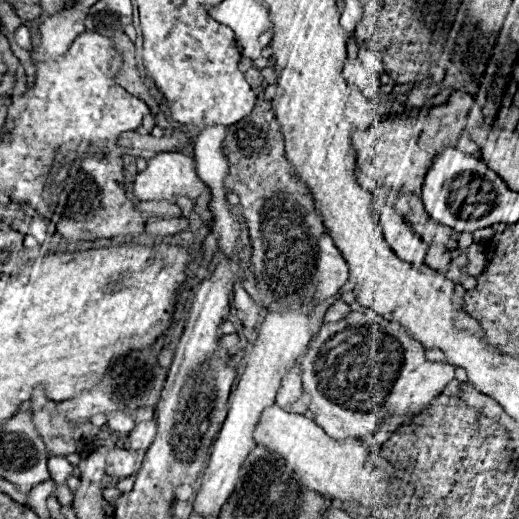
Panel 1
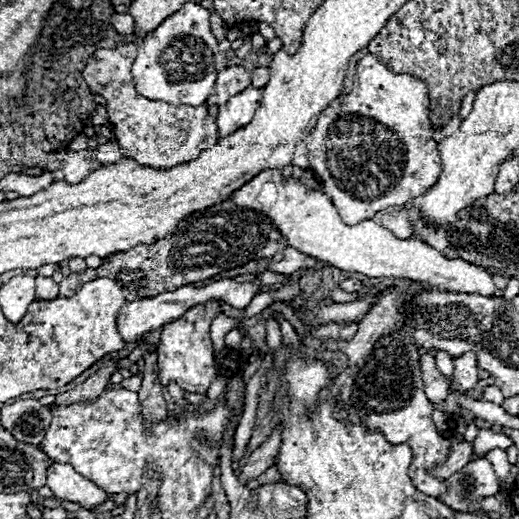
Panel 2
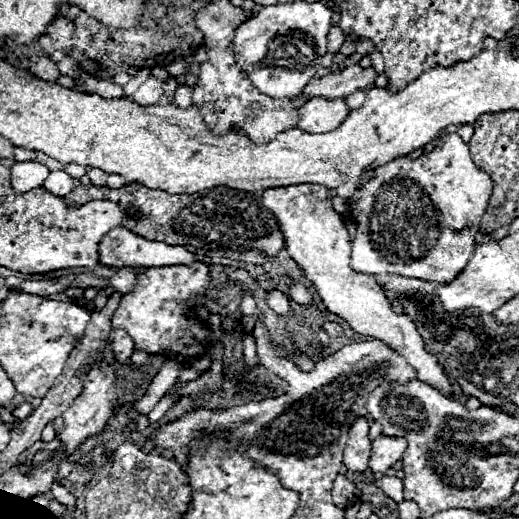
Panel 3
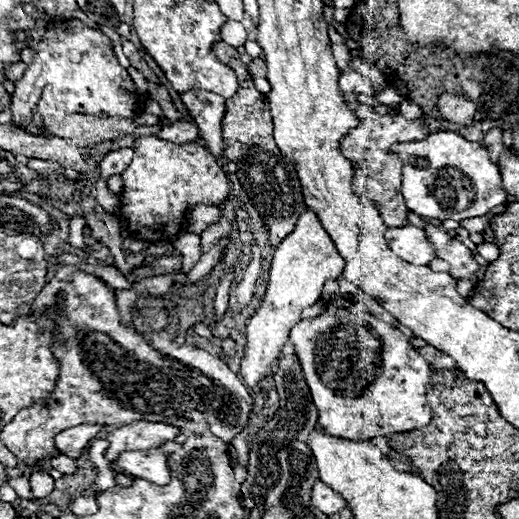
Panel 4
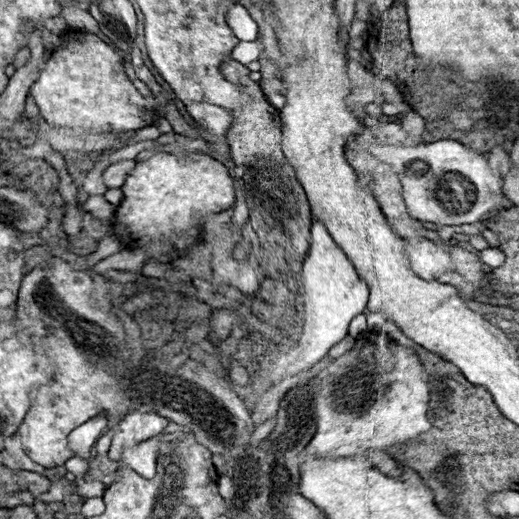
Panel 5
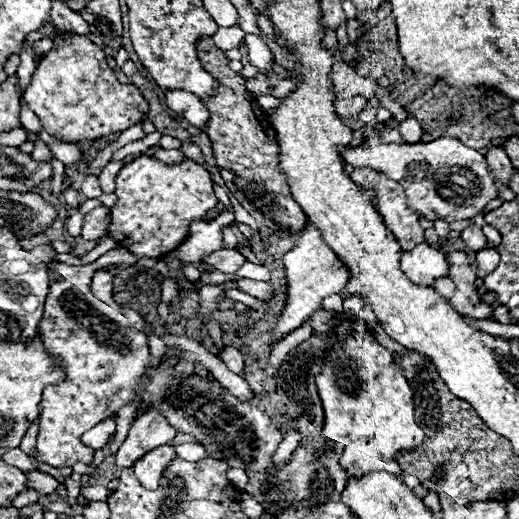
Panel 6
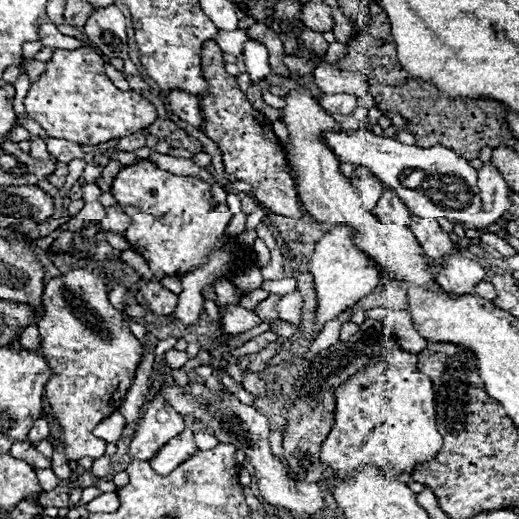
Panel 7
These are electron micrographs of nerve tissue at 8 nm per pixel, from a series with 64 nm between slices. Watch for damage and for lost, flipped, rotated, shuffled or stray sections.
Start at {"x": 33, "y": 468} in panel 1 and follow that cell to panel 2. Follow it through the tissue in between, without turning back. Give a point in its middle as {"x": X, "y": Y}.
{"x": 466, "y": 489}

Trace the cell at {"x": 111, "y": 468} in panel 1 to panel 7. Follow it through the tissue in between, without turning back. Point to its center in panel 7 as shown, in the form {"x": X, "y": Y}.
{"x": 182, "y": 447}

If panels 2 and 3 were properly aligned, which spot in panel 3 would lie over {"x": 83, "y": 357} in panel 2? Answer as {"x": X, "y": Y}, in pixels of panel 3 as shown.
{"x": 58, "y": 260}

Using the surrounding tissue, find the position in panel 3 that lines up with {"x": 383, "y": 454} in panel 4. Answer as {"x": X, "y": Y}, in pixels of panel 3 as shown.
{"x": 497, "y": 241}

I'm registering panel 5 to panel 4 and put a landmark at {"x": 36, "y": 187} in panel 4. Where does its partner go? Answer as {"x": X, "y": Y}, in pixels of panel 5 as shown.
{"x": 16, "y": 174}

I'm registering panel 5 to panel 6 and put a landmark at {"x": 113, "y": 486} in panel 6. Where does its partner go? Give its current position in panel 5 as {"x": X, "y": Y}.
{"x": 109, "y": 480}

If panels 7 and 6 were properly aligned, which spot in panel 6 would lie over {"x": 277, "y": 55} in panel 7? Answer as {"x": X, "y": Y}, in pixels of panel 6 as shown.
{"x": 286, "y": 57}

